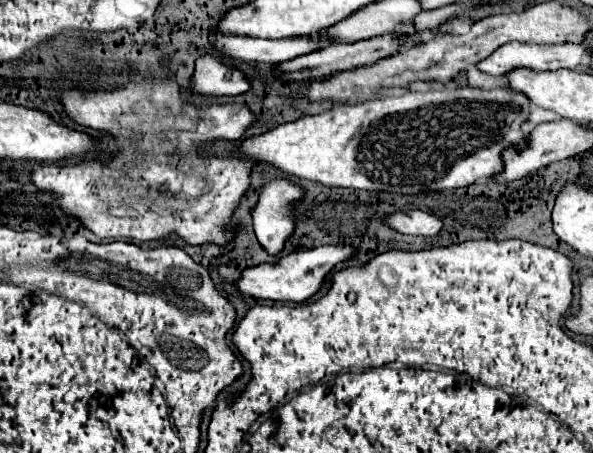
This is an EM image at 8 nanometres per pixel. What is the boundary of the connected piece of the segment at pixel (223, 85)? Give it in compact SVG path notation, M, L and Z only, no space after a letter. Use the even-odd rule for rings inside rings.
M213 56L197 60L189 86L197 96L237 96L249 90L249 84L239 70L225 66Z

